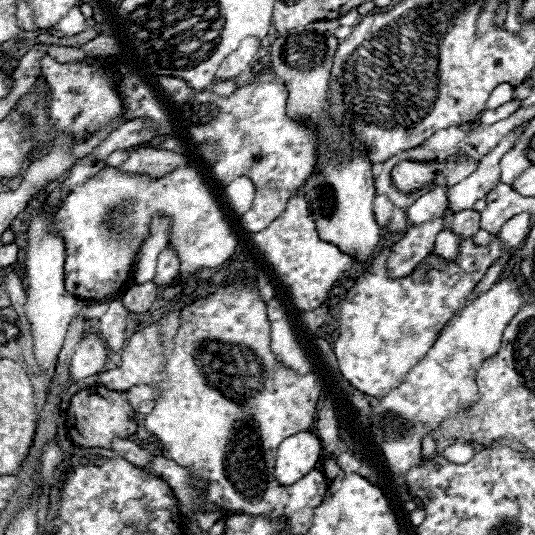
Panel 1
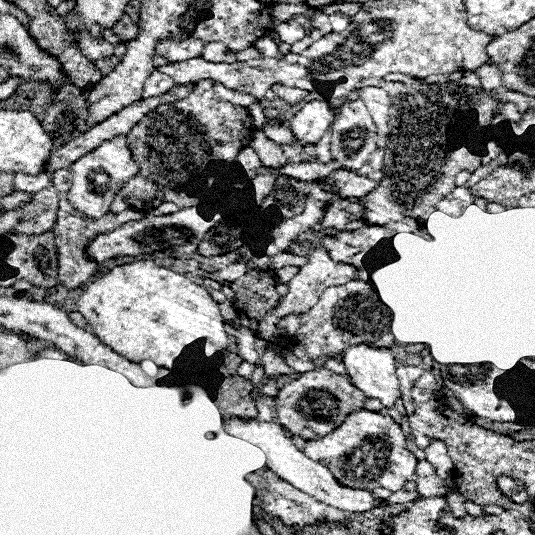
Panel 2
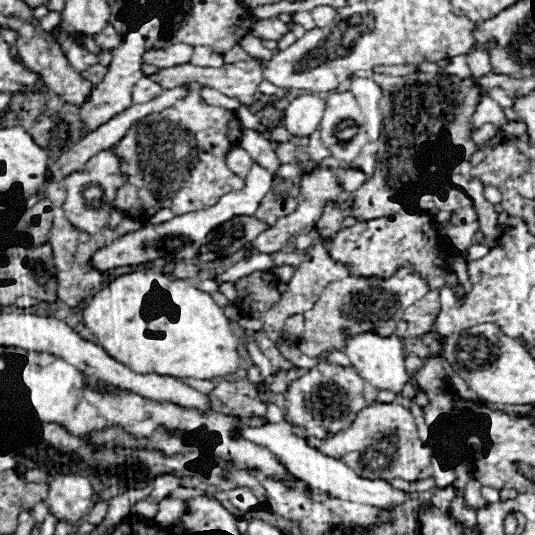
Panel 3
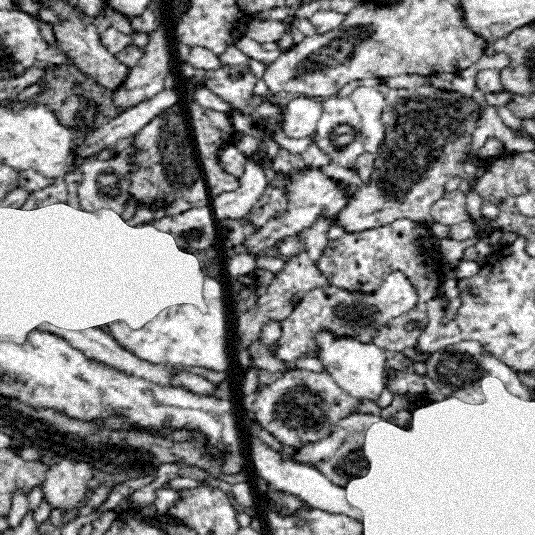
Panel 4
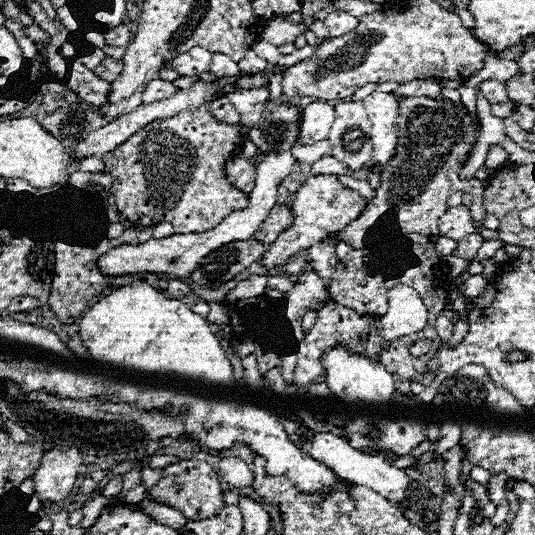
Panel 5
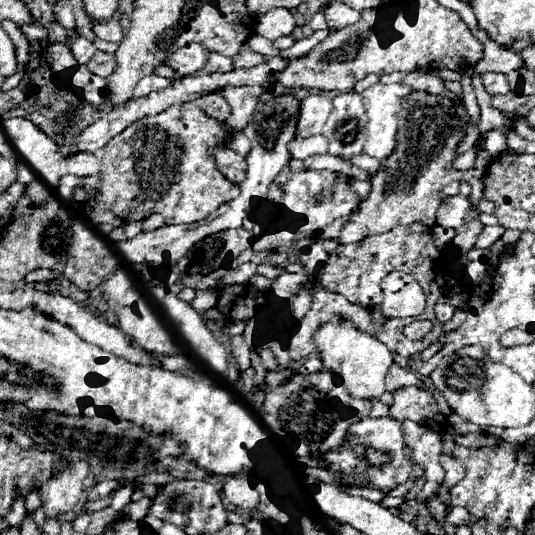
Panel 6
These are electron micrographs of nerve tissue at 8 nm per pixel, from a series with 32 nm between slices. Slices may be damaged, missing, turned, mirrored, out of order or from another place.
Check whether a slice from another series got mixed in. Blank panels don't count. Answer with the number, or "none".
1

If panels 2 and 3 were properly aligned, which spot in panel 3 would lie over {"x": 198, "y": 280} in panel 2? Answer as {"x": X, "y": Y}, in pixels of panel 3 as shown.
{"x": 199, "y": 285}

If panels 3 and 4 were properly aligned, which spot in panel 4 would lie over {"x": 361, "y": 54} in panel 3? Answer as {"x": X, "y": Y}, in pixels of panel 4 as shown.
{"x": 362, "y": 64}

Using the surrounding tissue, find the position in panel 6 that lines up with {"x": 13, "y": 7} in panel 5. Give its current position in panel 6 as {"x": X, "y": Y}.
{"x": 6, "y": 3}

